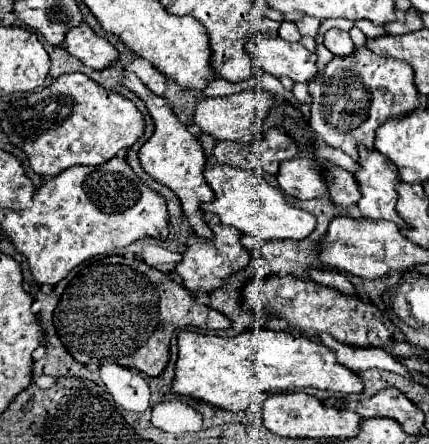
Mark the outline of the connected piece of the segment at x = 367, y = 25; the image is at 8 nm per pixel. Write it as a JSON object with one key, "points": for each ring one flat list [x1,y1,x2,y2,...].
{"points":[[357,20,357,22,355,22,355,26,357,26,357,28,361,28,361,30,363,30,363,34,365,34,367,38,375,38,375,36,385,34,385,28,383,28,383,26,375,26,375,24,371,24,369,20]]}

